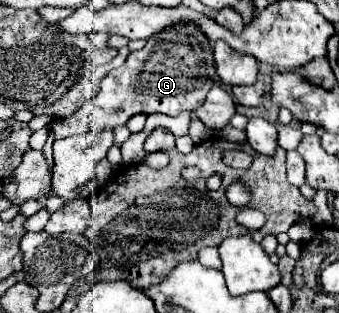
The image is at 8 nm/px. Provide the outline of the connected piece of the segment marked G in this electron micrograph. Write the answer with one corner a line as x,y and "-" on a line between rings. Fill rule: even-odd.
175,25
151,37
143,49
131,51
125,63
101,81
95,97
91,97
91,101
85,101
85,105
71,117
53,123
51,131
57,139
69,135
85,135
89,131
99,135
101,131
127,123
127,119
137,113
165,113
177,117
181,111
187,111
191,117
189,137
193,139
193,143
201,143
211,135
211,129
201,123
201,119
195,115
195,109
205,101
209,89
215,85
215,79
217,73
213,49
207,37
203,37
203,33
195,29
195,25

